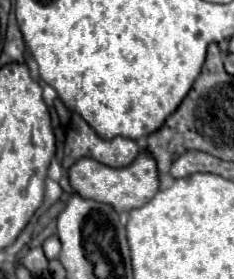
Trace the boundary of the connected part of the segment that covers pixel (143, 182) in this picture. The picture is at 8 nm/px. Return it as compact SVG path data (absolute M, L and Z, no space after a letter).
M143 151L129 167L123 169L113 169L103 163L97 163L95 159L83 157L67 171L67 177L73 191L77 191L83 199L95 199L99 203L107 203L115 207L115 211L119 213L131 211L135 207L143 207L143 203L147 203L159 191L155 159L147 151Z

